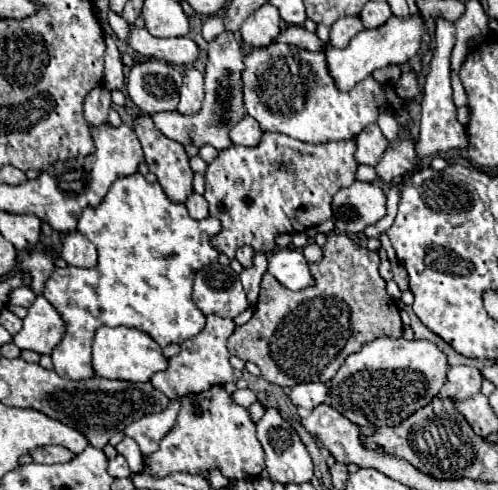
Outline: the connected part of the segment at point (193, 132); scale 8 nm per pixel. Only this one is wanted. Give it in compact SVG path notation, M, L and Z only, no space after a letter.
M224 32L214 42L210 42L208 64L206 64L206 74L204 74L208 80L208 92L206 92L200 112L196 112L196 114L180 114L180 112L154 114L152 120L154 120L156 128L164 136L168 136L180 144L194 144L196 148L210 144L216 150L224 150L224 148L232 146L230 130L246 116L246 108L242 102L242 78L240 78L242 70L244 70L242 58L244 58L244 54L242 54L240 42L236 40L236 36L232 32Z

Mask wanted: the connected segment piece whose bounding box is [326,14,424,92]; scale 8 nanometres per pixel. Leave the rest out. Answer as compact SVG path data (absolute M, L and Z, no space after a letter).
M420 14L408 16L408 18L398 18L392 16L386 24L382 24L380 28L374 30L362 30L358 32L348 48L340 50L340 48L326 48L326 56L328 56L328 68L336 80L336 86L340 90L350 90L354 88L360 80L368 78L376 68L384 68L388 64L404 64L408 62L422 44L422 34L424 34L424 18Z

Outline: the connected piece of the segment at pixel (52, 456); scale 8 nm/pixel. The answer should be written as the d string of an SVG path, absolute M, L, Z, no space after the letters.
M40 446L30 450L30 456L34 462L40 464L60 464L60 462L68 462L72 460L72 452L68 452L68 448L60 448L60 446Z

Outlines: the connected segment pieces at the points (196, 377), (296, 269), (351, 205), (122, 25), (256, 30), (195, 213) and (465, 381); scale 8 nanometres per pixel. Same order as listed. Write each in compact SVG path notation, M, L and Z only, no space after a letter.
M206 316L206 326L200 334L196 334L194 338L186 340L180 344L180 354L170 358L170 364L166 370L156 372L152 376L152 384L156 388L160 388L170 400L176 400L184 394L198 394L208 390L214 384L226 384L226 382L236 382L242 378L242 372L234 370L228 362L230 354L226 350L226 340L228 336L234 332L234 322L232 320L224 320L220 316Z
M276 250L268 260L268 272L290 290L302 290L314 284L314 276L300 250Z
M356 180L352 186L336 192L332 214L340 232L360 234L366 226L386 216L386 194L378 184Z
M111 10L108 11L108 23L117 37L121 41L128 43L130 34L129 23L121 15L118 15Z
M266 4L246 18L246 22L240 28L240 34L242 34L244 44L252 48L264 48L278 38L280 26L282 26L282 18L278 10Z
M192 194L186 202L186 208L188 208L188 212L190 212L190 216L194 218L194 220L204 220L204 218L208 218L208 202L206 202L206 198L202 196L202 194Z
M450 366L448 374L446 374L446 384L454 398L464 400L464 398L480 392L482 376L480 376L480 370L472 368L472 366Z

